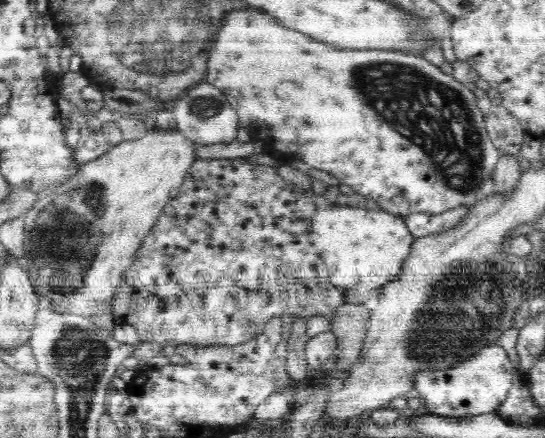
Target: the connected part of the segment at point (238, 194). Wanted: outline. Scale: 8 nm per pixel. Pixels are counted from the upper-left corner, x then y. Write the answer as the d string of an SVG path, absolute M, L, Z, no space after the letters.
M198 158L191 165L182 185L180 193L170 199L164 211L158 216L156 223L142 241L132 265L124 271L122 282L116 289L112 299L110 313L114 325L133 325L140 337L140 342L156 342L163 346L170 345L180 350L185 345L240 345L252 340L265 331L265 325L273 317L282 317L290 313L294 317L309 319L313 315L332 316L335 309L342 304L364 304L368 297L374 295L383 285L394 281L400 275L404 260L408 257L415 237L410 233L404 217L395 216L383 210L366 210L358 207L340 206L328 203L311 189L286 181L272 166L250 162L246 158Z

